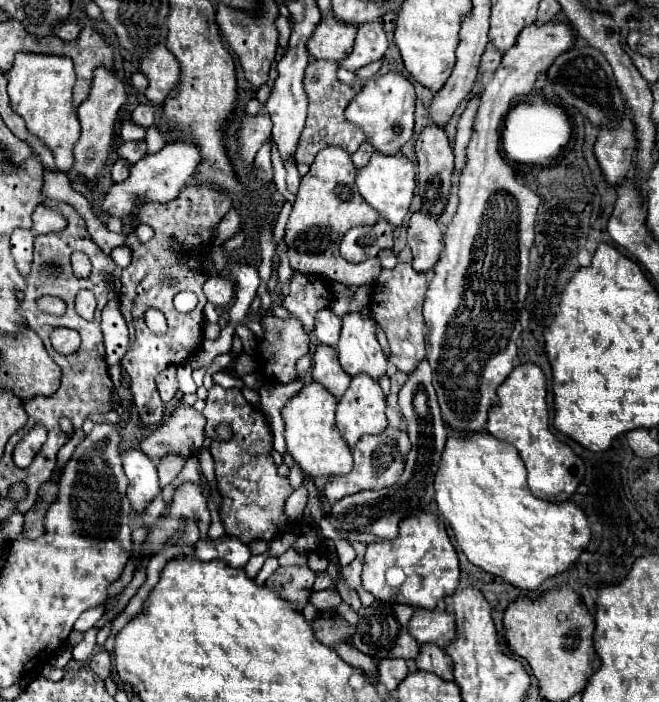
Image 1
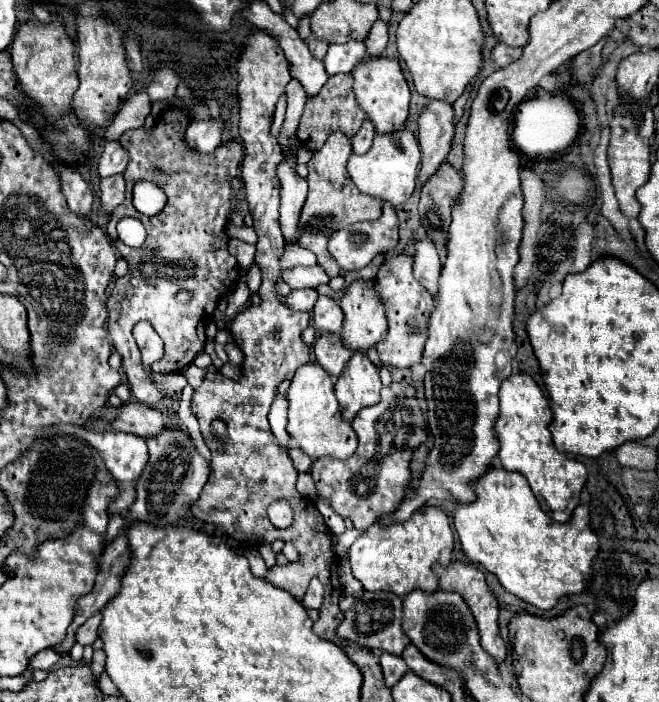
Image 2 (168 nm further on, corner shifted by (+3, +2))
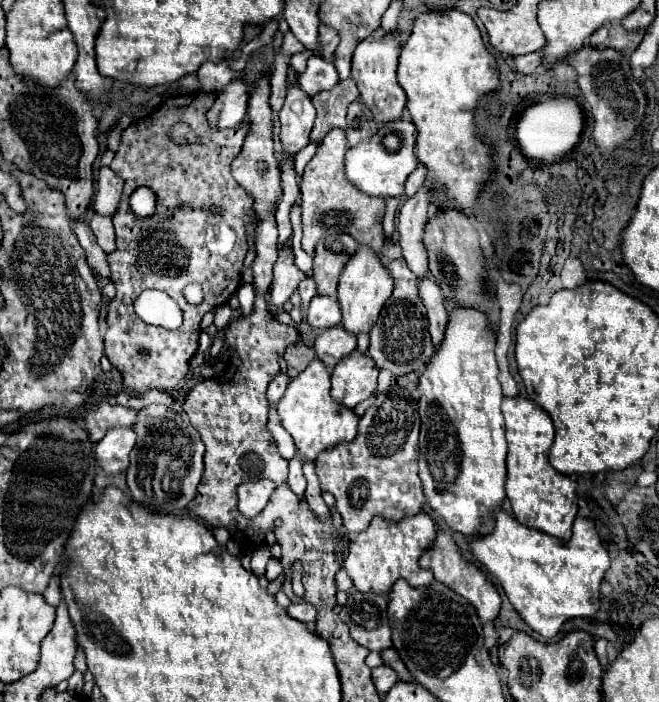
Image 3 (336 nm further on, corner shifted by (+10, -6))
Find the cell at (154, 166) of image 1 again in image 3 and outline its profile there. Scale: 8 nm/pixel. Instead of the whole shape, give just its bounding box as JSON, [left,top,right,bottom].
[208,78,248,128]

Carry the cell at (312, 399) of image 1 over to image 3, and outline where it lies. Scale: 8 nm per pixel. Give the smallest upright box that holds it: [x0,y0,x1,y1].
[278,358,358,460]

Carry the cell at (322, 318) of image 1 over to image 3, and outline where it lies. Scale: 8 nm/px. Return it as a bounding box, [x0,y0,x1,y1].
[306,296,342,330]

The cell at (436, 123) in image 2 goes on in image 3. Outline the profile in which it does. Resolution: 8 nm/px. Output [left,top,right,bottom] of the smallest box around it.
[398,186,430,276]

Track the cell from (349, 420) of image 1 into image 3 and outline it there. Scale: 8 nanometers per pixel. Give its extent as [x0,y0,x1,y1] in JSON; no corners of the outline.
[332,350,378,408]

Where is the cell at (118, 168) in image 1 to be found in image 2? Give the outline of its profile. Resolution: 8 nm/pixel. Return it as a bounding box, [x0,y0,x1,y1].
[101,174,125,212]

